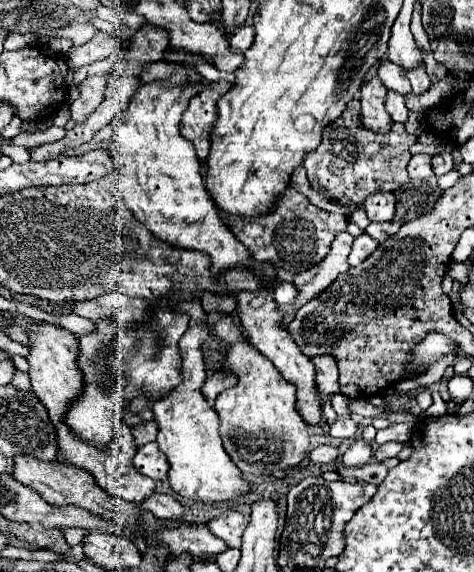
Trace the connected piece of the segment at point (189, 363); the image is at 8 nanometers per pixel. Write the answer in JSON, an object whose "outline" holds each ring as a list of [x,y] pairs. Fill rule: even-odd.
{"outline":[[[198,299],[176,307],[176,311],[190,315],[188,329],[180,339],[180,351],[182,351],[180,375],[184,377],[182,377],[182,383],[176,385],[166,397],[150,401],[154,421],[158,423],[156,441],[160,445],[160,451],[168,457],[168,463],[170,463],[168,481],[176,493],[194,501],[218,503],[218,501],[236,499],[242,493],[246,493],[250,487],[242,479],[240,469],[236,469],[236,465],[226,455],[220,441],[220,433],[218,433],[218,415],[200,393],[200,387],[206,381],[204,359],[202,359],[202,343],[208,337],[206,315]]]}

